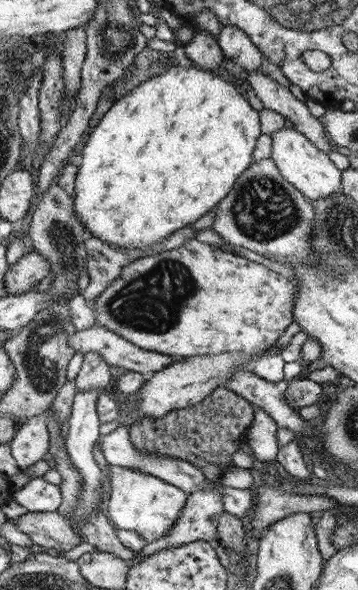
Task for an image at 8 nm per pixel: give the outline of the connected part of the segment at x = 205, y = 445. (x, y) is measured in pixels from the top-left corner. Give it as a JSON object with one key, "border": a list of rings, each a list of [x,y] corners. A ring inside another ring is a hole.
{"border":[[[218,386],[212,394],[206,396],[198,404],[170,410],[162,418],[143,417],[138,423],[128,427],[129,437],[138,449],[156,450],[158,455],[168,454],[168,457],[178,457],[188,460],[198,467],[208,481],[220,481],[222,473],[234,465],[232,454],[237,450],[214,450],[218,448],[234,448],[234,440],[247,438],[248,427],[254,420],[254,404],[242,398],[239,394]],[[228,428],[228,436],[220,436],[222,430]]]}

